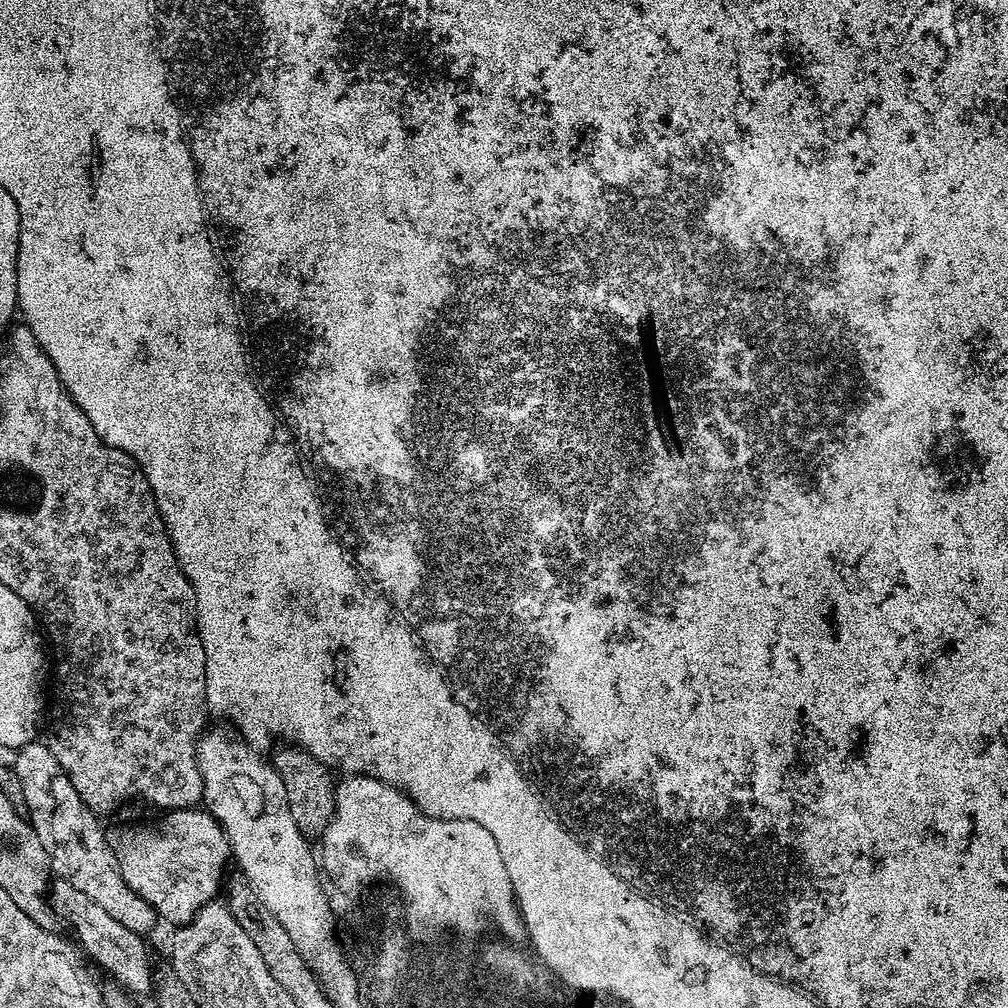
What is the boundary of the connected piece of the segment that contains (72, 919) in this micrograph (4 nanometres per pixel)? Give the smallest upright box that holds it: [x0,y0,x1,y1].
[50,878,154,994]

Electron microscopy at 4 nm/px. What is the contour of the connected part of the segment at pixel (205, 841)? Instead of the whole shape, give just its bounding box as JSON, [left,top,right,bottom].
[115,808,233,926]

